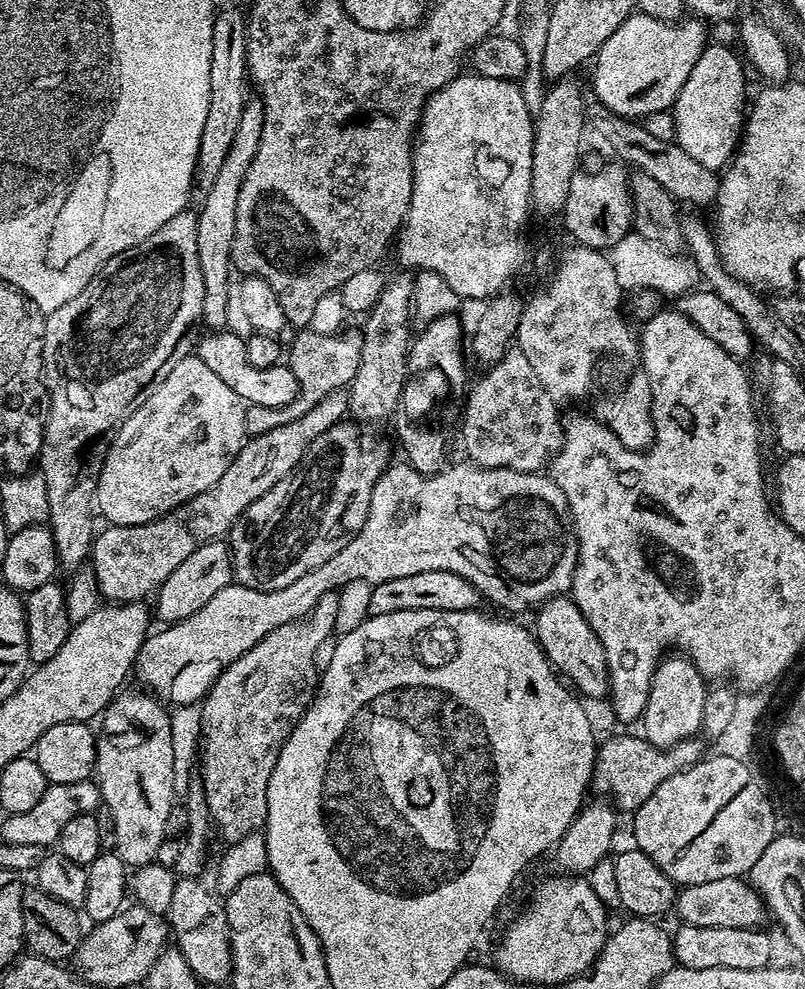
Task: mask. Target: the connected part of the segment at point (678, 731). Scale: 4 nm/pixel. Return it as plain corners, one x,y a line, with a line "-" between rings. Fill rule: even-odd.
670,654
663,658
655,670
651,682
650,698
647,699
647,708
641,716
640,726
643,726
644,739
651,742
656,748
669,748
680,741
693,739
702,729
704,716
704,702
708,691
706,678
697,670
696,664
683,654

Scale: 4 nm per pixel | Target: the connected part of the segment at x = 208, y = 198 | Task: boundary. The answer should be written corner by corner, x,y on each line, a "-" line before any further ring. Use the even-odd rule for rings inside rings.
260,98
245,99
242,119
238,131
234,134
234,142
226,154
226,162
222,162
222,170
218,170
218,178
214,178
214,186
202,198
204,204
198,208
196,217
196,233
198,234
198,266
202,266
202,282
204,283
204,315
203,323
212,330
220,330
227,322
227,308
230,301
228,295
228,271
233,271
232,243
236,233
236,211
238,210
238,190
242,190
242,182
254,162
254,154
258,154
258,146
264,133
264,101

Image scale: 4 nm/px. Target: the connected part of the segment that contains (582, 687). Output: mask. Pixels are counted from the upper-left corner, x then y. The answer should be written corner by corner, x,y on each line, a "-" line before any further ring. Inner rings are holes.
567,595
556,596
552,600
545,600
535,609
536,628
534,635
540,647
543,648
552,667
565,681
570,682
581,697
589,696
592,700
600,700
609,695
608,663
606,662
606,650
602,642
598,642
598,634
586,622
580,605
575,599

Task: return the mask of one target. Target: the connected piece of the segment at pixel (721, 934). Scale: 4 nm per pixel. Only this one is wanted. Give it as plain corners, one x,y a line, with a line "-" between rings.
681,923
672,936
674,960
679,967
694,970
729,968
730,970
758,970
773,963
772,940
766,933
754,928
707,928

